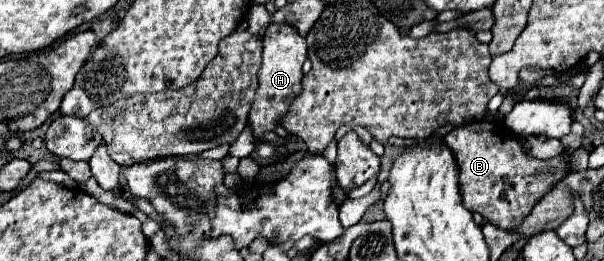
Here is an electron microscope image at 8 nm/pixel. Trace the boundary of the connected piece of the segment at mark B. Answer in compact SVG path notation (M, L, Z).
M477 120L453 128L445 136L445 144L453 150L459 164L459 188L463 204L471 212L479 212L485 222L491 222L507 232L515 230L537 200L553 188L553 182L559 182L569 170L569 160L565 154L549 160L533 158L523 150L521 140L513 132L491 120Z

